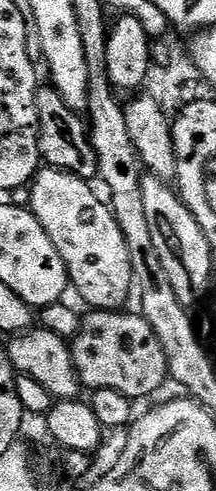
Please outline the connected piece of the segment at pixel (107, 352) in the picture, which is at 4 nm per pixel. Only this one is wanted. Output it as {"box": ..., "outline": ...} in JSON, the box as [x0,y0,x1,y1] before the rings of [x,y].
{"box":[69,310,169,400],"outline":[[[95,310],[91,315],[84,317],[79,323],[79,331],[76,332],[75,337],[70,339],[69,345],[71,347],[71,355],[73,356],[73,364],[75,365],[75,375],[79,378],[80,383],[84,387],[88,386],[88,391],[94,392],[97,390],[112,390],[113,392],[121,392],[127,398],[138,400],[138,398],[147,398],[150,394],[155,394],[163,386],[163,381],[168,381],[169,375],[167,372],[167,361],[165,360],[165,352],[161,348],[161,340],[157,340],[157,336],[153,332],[150,324],[144,320],[142,313],[135,312],[135,314],[123,314],[127,312],[116,312],[113,310]]]}

